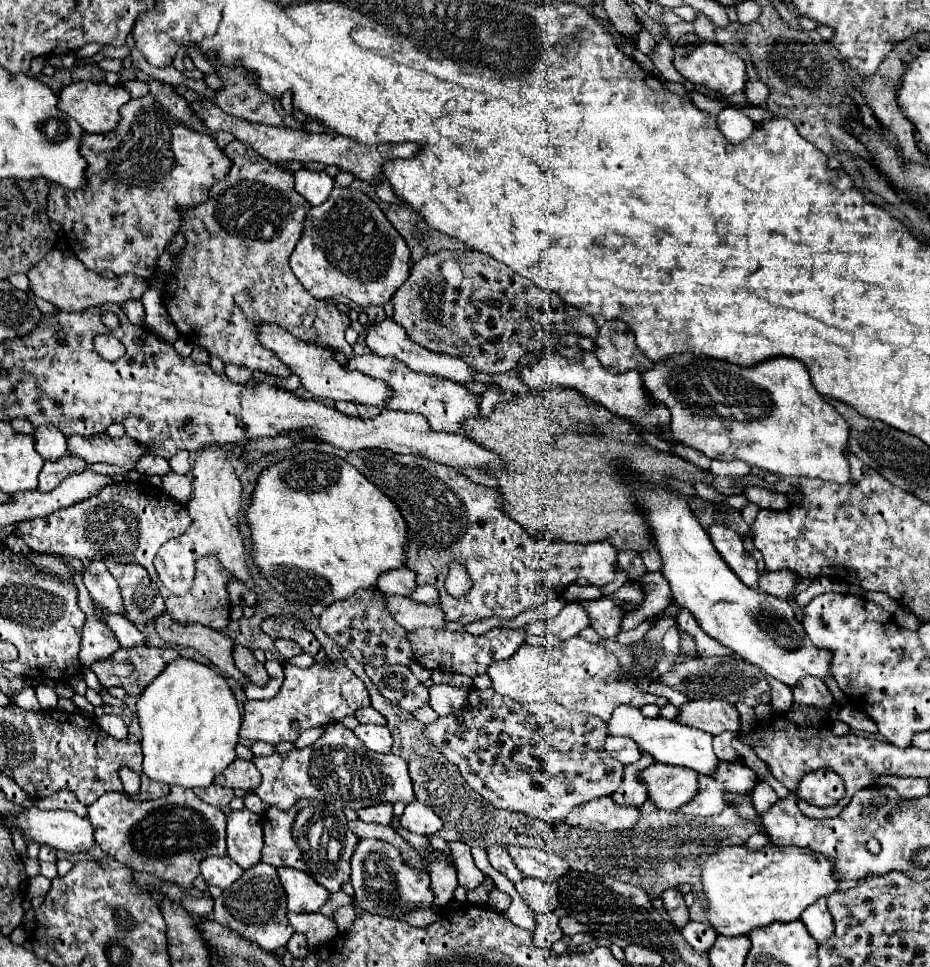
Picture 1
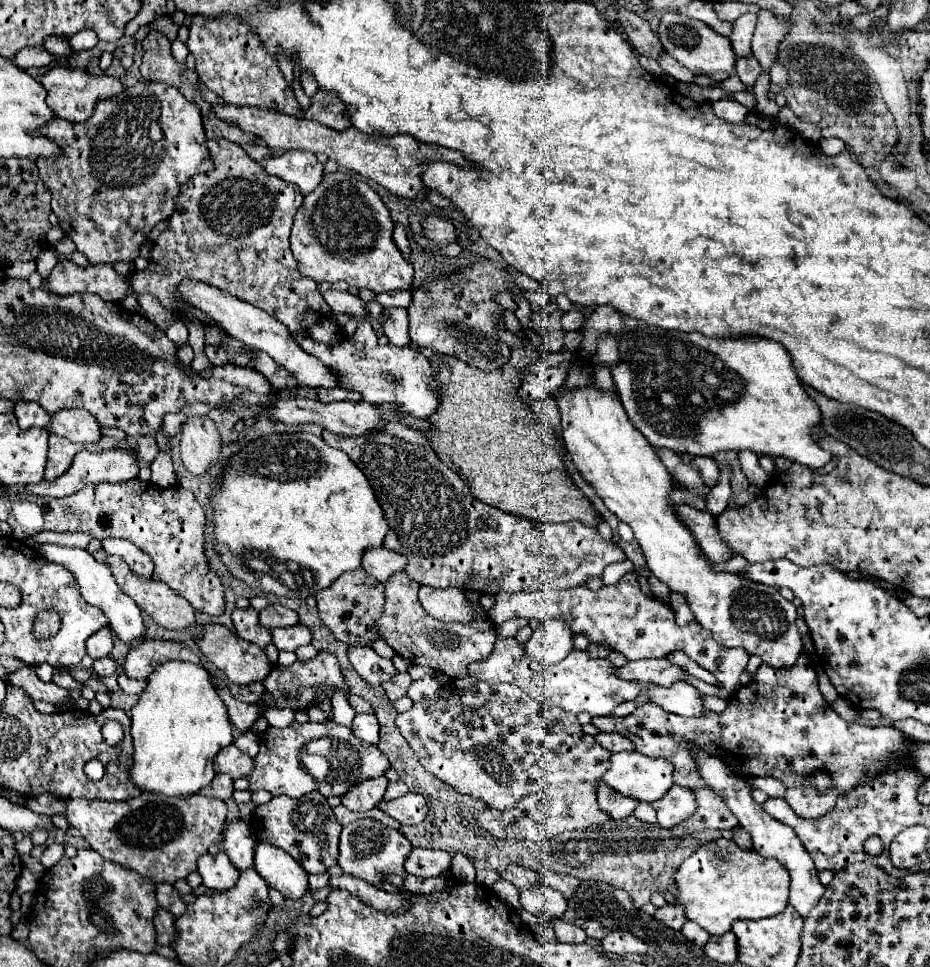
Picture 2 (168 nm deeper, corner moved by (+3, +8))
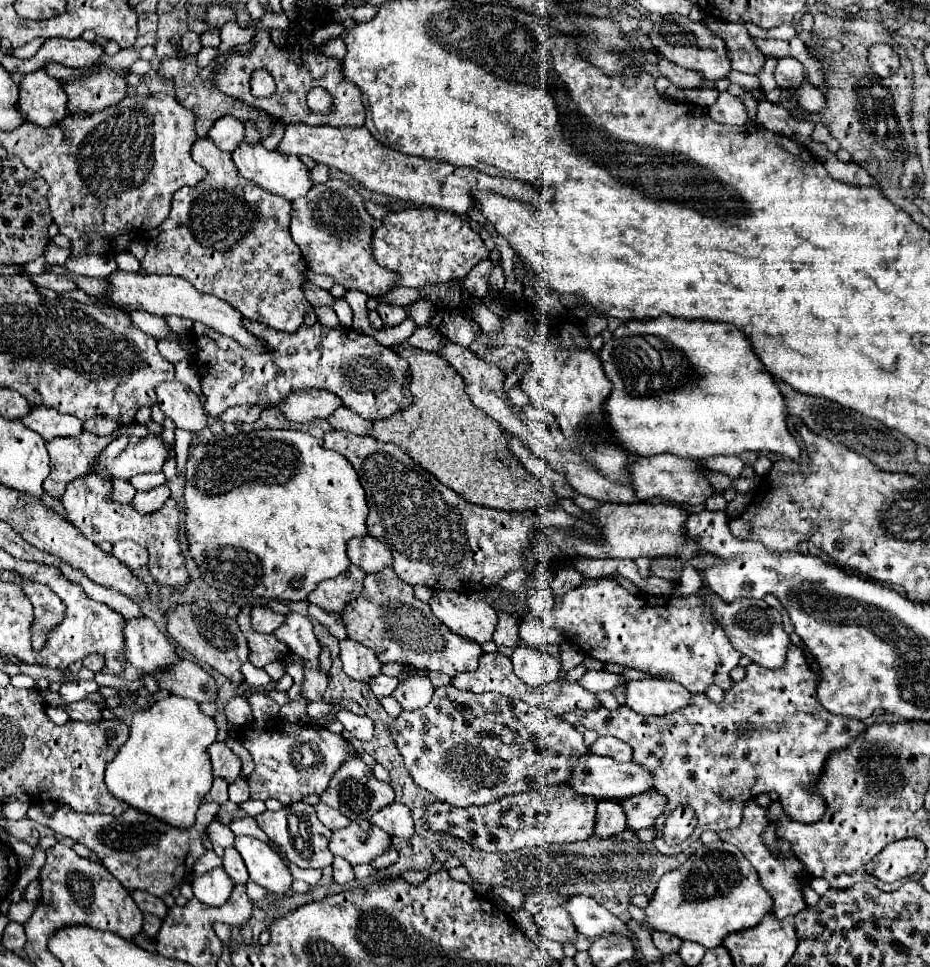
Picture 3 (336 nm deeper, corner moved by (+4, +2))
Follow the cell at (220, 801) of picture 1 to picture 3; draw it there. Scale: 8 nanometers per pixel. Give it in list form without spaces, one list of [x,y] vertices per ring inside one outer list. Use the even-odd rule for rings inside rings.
[[[215,778],[215,780],[213,780],[213,788],[211,788],[209,794],[205,796],[205,800],[207,800],[207,802],[217,802],[219,806],[225,804],[225,802],[229,800],[227,788],[229,788],[229,784],[227,784],[223,778]]]

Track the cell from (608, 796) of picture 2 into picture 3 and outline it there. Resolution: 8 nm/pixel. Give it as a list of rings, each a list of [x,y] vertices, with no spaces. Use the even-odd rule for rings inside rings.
[[[599,802],[597,818],[595,818],[595,836],[609,838],[627,828],[627,816],[623,814],[623,806],[619,802]]]

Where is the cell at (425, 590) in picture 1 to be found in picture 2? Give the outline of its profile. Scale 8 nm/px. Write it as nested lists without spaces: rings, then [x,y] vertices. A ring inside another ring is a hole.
[[[404,572],[392,574],[386,584],[386,604],[380,620],[376,622],[376,632],[396,654],[400,654],[410,664],[430,666],[436,672],[444,672],[450,678],[460,678],[466,674],[468,664],[486,658],[496,642],[494,624],[490,620],[476,620],[468,624],[446,624],[430,618],[418,602],[418,584],[412,582]]]

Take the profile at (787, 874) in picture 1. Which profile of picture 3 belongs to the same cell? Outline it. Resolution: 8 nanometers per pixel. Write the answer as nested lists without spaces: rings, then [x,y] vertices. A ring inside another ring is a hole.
[[[727,842],[703,844],[685,864],[661,876],[657,892],[645,908],[647,922],[655,930],[677,934],[681,940],[693,940],[705,948],[719,946],[731,932],[757,926],[771,910],[773,898],[763,888],[757,870]]]

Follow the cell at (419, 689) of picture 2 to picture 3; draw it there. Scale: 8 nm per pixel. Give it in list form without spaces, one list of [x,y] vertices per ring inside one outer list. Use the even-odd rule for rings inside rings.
[[[417,676],[401,682],[393,694],[393,698],[403,706],[403,710],[417,710],[427,706],[433,696],[433,686],[427,676]]]

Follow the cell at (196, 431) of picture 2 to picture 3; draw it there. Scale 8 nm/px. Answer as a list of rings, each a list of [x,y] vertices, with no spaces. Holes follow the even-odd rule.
[[[173,380],[159,384],[159,390],[155,392],[159,408],[169,420],[173,420],[175,428],[187,430],[191,434],[199,434],[203,428],[207,428],[207,412],[203,410],[199,396],[189,386]]]

